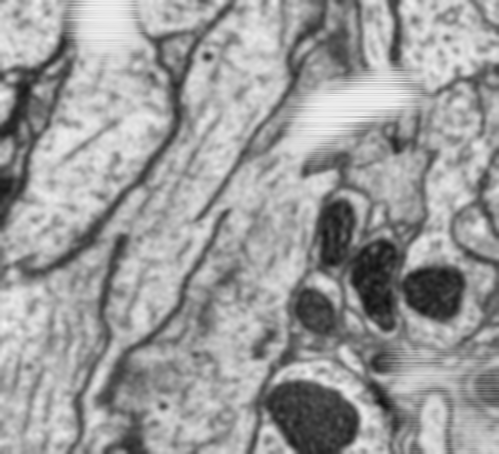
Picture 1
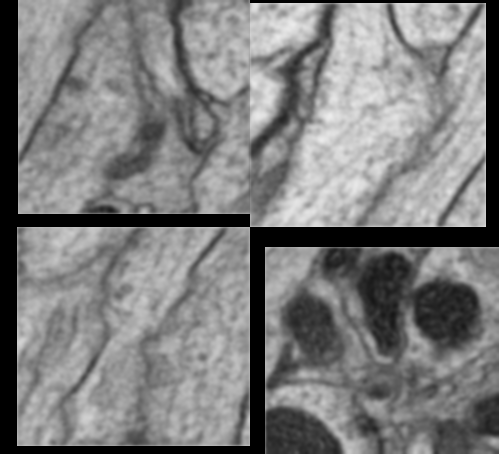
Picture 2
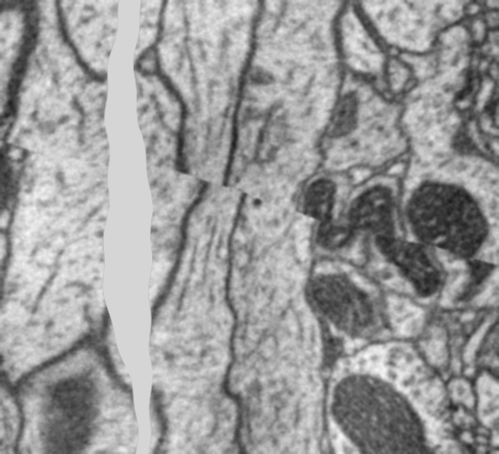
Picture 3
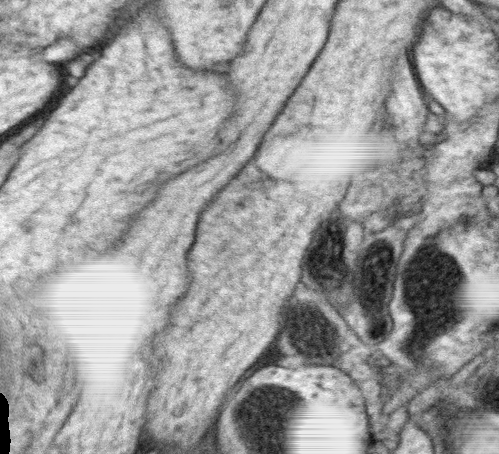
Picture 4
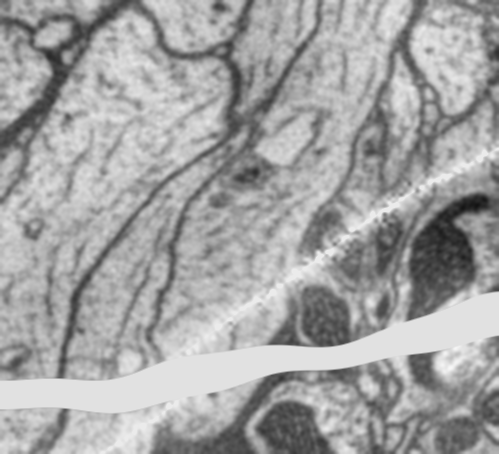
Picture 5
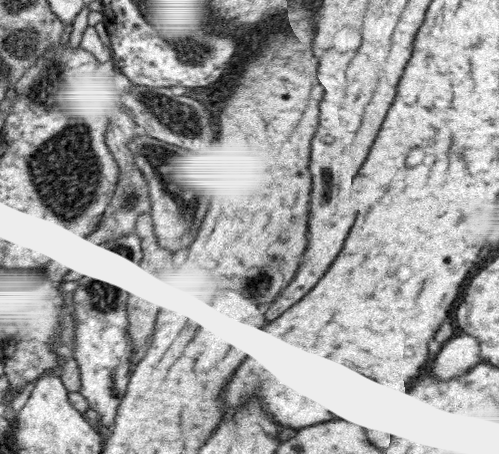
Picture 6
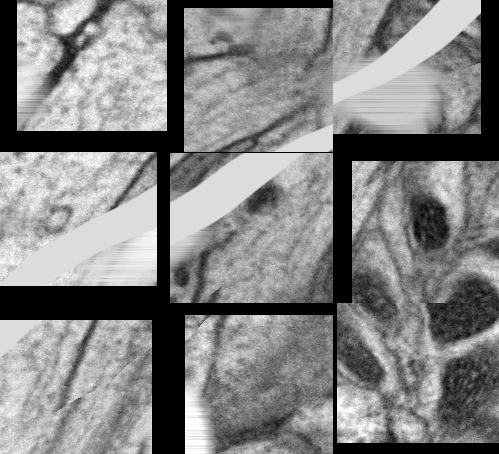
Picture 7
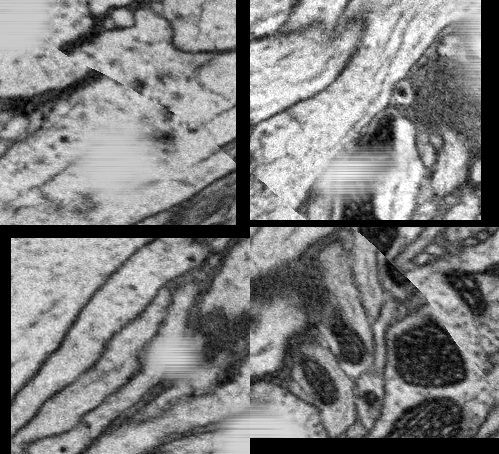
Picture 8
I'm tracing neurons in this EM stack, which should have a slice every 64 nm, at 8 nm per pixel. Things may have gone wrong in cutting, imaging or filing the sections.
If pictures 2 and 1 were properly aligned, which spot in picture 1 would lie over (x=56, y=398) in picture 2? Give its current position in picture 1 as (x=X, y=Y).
(x=61, y=402)

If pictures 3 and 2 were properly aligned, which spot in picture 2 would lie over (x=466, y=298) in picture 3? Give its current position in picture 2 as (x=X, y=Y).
(x=418, y=372)

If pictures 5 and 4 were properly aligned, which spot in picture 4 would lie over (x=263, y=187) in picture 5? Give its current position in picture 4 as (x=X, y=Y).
(x=269, y=198)

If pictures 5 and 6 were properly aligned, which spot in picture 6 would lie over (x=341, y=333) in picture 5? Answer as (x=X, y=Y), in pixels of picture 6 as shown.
(x=160, y=110)

